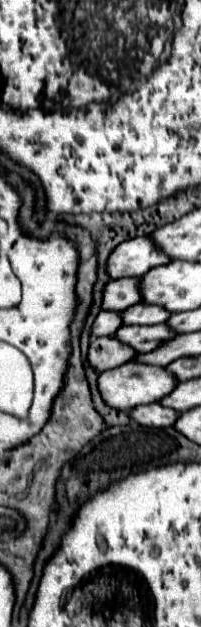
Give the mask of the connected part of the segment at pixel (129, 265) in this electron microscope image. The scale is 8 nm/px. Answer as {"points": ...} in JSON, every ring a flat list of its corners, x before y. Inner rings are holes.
{"points":[[137,236,133,240,121,242,107,258,107,274,109,278,125,278,125,276,143,276,153,266,161,266,169,262,169,256,157,252,157,246,149,236]]}

